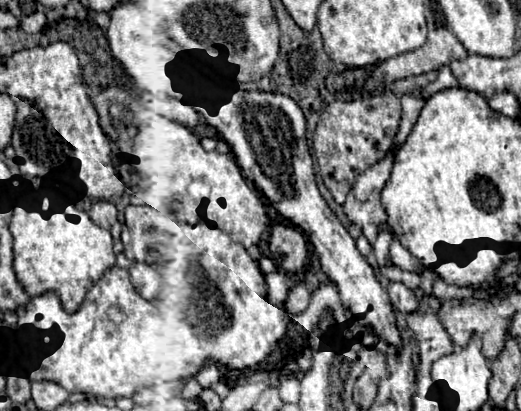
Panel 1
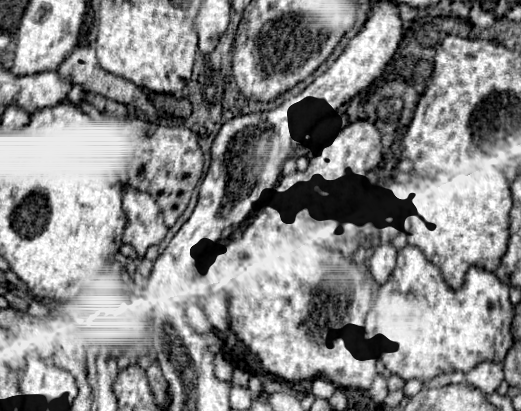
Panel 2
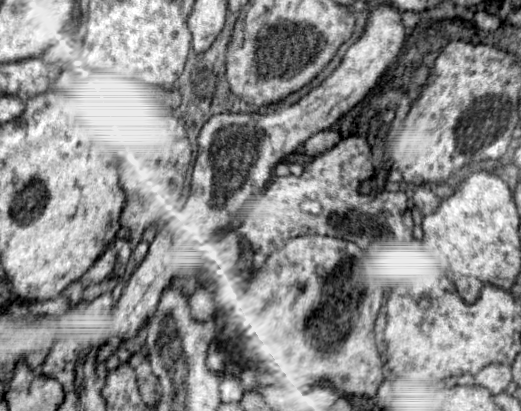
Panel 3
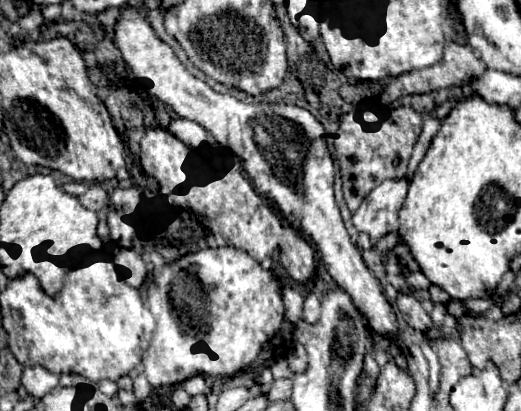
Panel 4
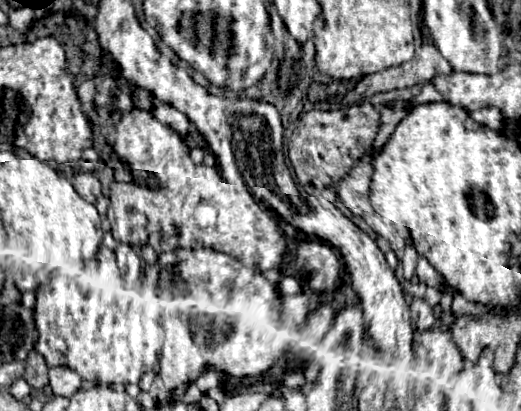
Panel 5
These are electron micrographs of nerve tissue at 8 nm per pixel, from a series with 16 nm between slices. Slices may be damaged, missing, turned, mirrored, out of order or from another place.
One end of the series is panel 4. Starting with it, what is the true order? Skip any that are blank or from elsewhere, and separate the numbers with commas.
4, 2, 3, 1, 5

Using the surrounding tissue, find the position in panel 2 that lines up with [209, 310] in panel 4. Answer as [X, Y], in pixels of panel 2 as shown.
[310, 314]

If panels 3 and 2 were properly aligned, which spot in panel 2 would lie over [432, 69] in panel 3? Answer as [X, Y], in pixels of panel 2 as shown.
[434, 63]

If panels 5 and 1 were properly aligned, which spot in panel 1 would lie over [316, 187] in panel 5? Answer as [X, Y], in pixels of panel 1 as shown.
[335, 179]

